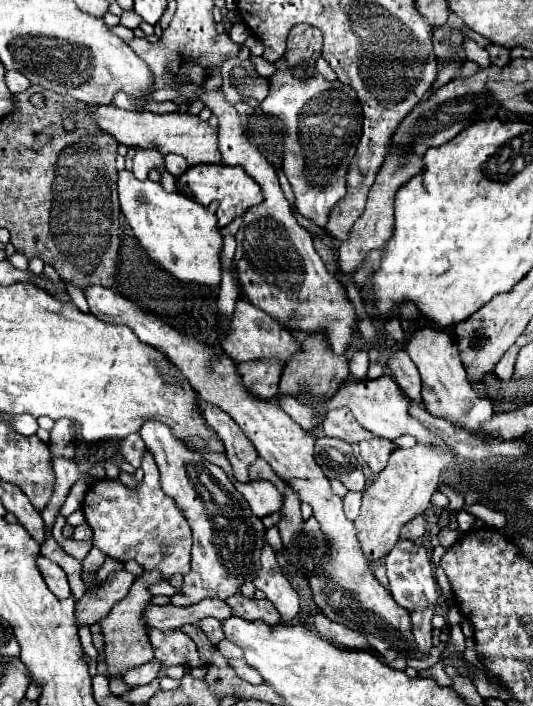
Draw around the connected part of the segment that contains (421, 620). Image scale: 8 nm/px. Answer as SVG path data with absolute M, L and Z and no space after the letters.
M422 609L412 613L412 635L418 649L424 653L424 659L430 657L430 649L432 649L432 625L430 625L432 615L434 609Z

